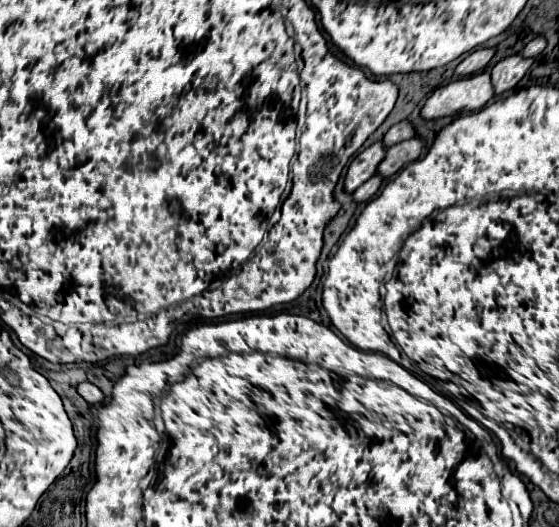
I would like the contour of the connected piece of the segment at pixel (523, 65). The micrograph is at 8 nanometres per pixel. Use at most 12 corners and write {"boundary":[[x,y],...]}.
{"boundary":[[505,57],[489,71],[495,95],[513,89],[533,59]]}

